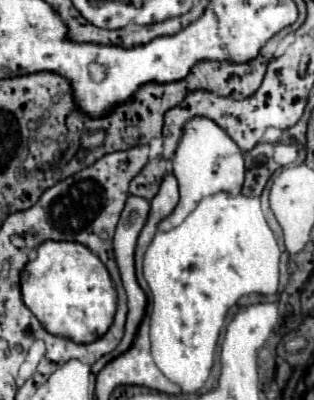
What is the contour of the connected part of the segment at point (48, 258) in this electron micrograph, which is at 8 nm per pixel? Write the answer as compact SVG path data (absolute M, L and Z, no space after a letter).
M44 241L36 249L36 259L26 263L20 285L22 285L22 299L26 307L38 317L44 329L52 335L72 339L74 343L92 343L98 337L102 337L112 325L114 311L116 311L116 289L112 285L110 273L104 267L104 263L82 243Z

